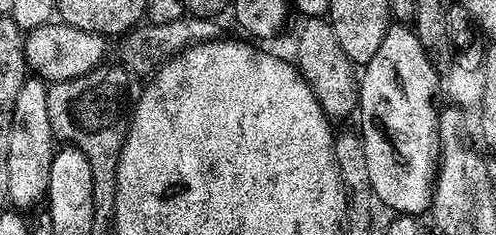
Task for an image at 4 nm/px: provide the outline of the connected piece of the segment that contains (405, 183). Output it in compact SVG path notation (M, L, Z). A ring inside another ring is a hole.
M392 24L382 36L382 44L379 45L378 52L374 52L374 60L362 67L358 78L358 135L364 144L366 160L369 164L374 164L375 173L384 181L373 181L370 190L375 201L377 198L378 201L385 202L390 209L396 210L392 212L402 216L423 215L432 201L440 153L440 143L437 141L436 74L437 67L429 60L428 53L422 48L411 25Z

